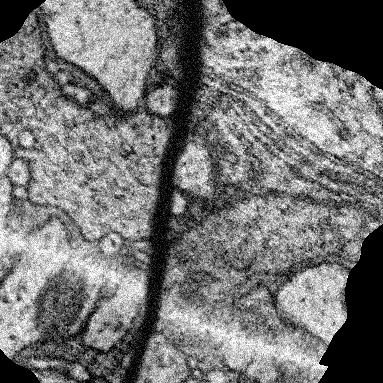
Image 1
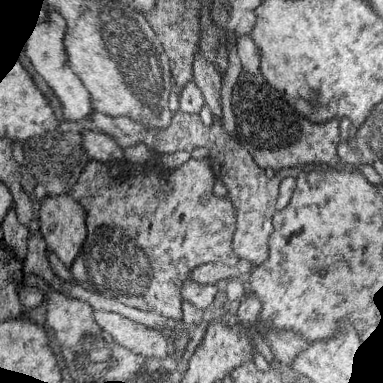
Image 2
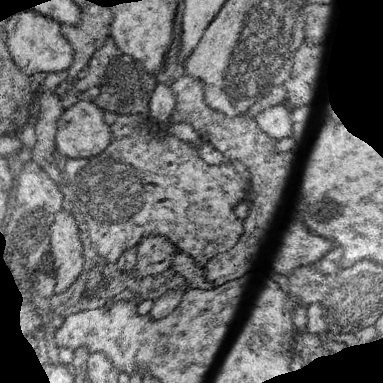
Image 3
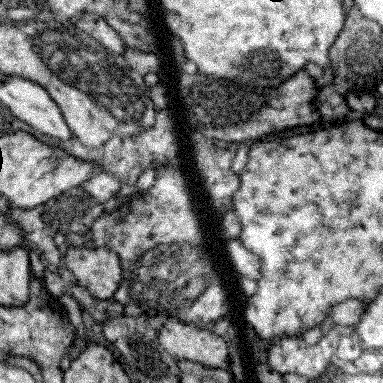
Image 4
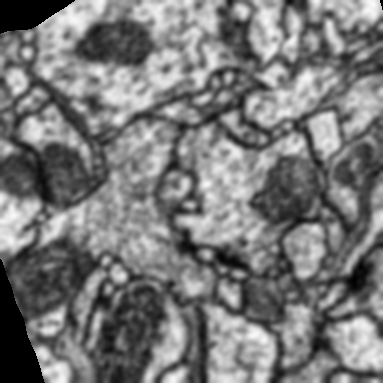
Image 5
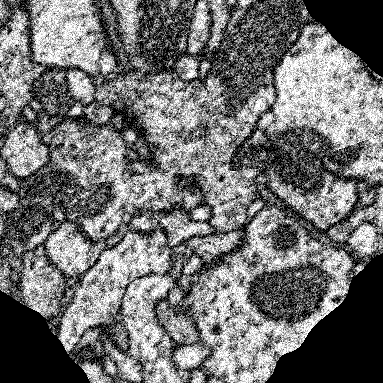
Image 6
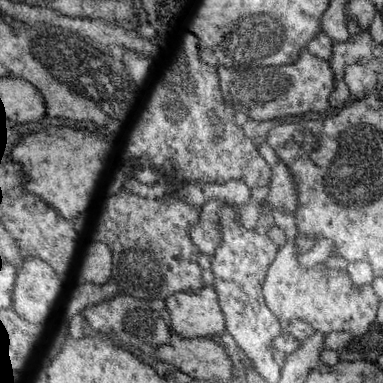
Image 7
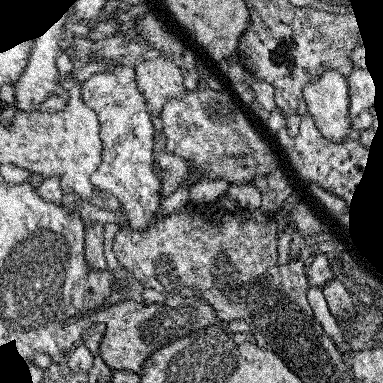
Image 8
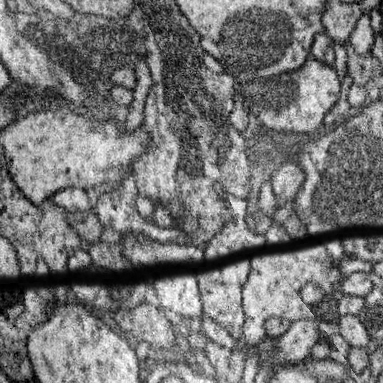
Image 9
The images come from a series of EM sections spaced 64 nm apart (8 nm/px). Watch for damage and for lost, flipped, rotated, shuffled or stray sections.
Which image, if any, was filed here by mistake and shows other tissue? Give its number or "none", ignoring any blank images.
1

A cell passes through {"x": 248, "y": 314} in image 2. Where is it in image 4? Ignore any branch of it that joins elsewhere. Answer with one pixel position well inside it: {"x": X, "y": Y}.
{"x": 244, "y": 262}

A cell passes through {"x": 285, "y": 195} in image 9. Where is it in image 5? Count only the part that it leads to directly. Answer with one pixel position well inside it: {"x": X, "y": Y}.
{"x": 181, "y": 110}

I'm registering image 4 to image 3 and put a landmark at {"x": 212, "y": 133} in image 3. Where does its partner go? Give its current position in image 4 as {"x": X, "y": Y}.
{"x": 163, "y": 154}

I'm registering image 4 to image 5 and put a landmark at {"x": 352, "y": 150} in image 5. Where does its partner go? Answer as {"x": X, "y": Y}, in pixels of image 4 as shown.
{"x": 157, "y": 355}

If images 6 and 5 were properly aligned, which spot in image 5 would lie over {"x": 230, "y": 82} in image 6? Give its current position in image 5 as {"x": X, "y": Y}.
{"x": 81, "y": 247}

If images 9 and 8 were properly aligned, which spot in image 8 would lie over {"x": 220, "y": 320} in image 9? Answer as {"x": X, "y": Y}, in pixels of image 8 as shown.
{"x": 112, "y": 82}

